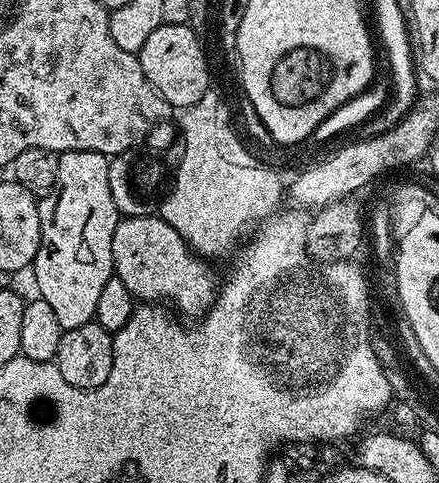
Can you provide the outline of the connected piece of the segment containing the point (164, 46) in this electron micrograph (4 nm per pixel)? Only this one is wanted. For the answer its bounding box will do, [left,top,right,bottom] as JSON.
[139,23,211,109]

